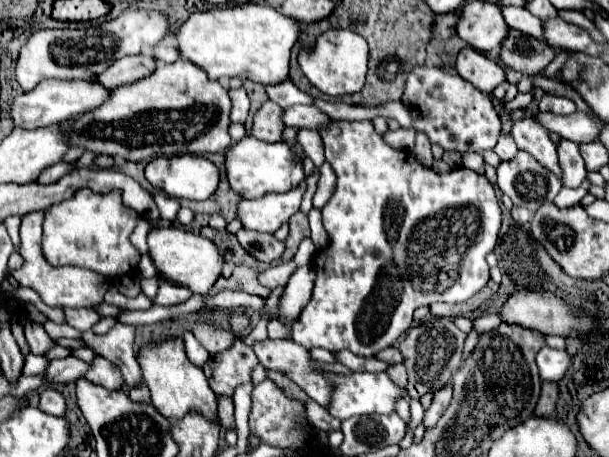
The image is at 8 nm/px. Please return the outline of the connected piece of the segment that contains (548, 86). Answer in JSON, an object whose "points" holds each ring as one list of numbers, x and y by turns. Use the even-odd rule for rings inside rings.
{"points":[[534,77,532,79,532,85,541,88,544,92,554,94,557,96,565,96,574,101,578,110,585,111,588,114,593,114,593,111,581,98,579,93,574,89,564,85,563,83,554,80,546,79,543,77]]}

